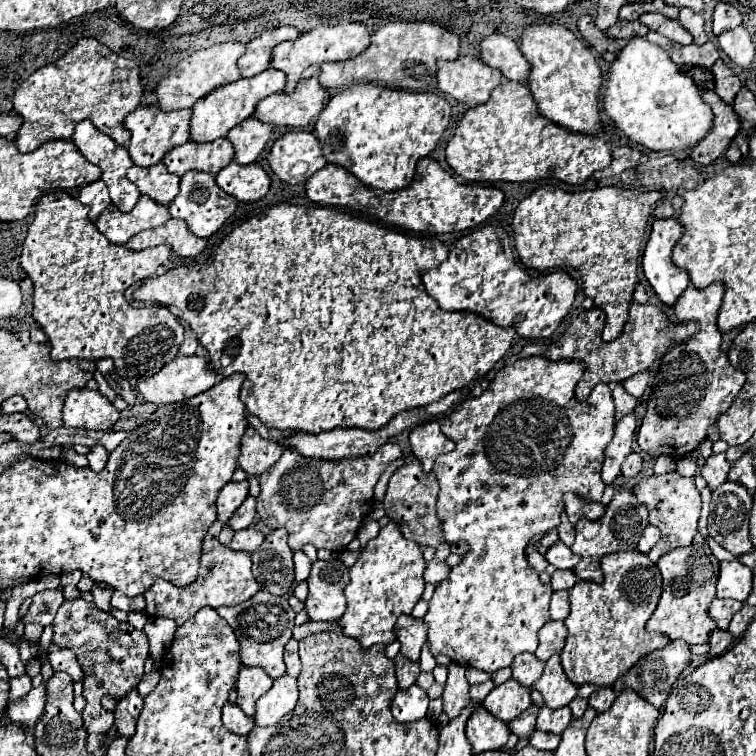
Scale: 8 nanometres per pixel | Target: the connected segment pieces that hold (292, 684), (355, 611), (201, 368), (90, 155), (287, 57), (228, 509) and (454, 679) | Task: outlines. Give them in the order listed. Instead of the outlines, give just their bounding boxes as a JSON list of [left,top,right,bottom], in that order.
[[256,675,298,727],[338,521,424,649],[136,355,216,405],[72,121,140,213],[272,23,370,95],[216,481,248,523],[442,663,472,719]]

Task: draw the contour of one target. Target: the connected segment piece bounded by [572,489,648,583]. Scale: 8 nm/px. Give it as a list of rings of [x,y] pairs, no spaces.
[[[626,489],[614,495],[612,503],[606,507],[606,513],[598,521],[590,521],[582,517],[576,523],[576,541],[572,545],[572,551],[576,551],[582,557],[580,563],[574,567],[574,573],[578,575],[578,579],[602,583],[604,577],[600,571],[600,557],[608,553],[618,553],[618,551],[634,551],[646,525],[648,525],[648,511],[644,509],[644,505],[636,501],[632,491],[626,491]]]

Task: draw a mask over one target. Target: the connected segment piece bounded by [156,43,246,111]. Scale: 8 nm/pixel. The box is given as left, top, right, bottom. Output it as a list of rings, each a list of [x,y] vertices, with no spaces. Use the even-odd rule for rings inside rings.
[[[220,43],[220,45],[212,45],[208,49],[196,51],[190,57],[186,57],[184,61],[180,61],[176,67],[172,67],[172,71],[160,81],[160,85],[156,89],[160,109],[174,111],[174,109],[192,107],[200,97],[208,95],[216,87],[240,79],[240,71],[236,69],[236,61],[244,53],[244,49],[246,49],[246,45],[242,45],[242,43]]]

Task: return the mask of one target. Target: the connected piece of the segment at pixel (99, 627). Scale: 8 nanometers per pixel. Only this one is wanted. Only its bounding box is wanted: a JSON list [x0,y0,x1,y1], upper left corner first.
[52,599,148,733]

